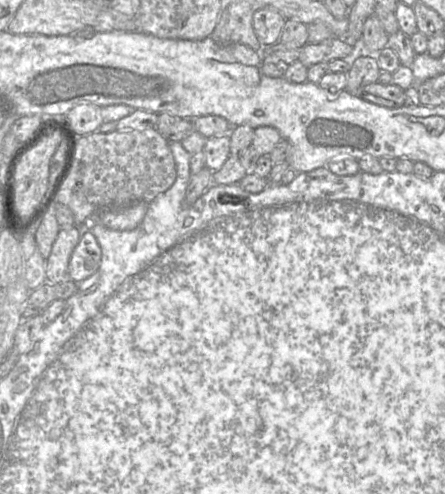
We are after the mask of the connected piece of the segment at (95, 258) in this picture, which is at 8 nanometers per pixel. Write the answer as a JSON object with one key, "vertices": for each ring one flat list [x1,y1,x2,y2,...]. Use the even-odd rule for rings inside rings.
{"vertices":[[83,230,82,236,75,247,69,262,69,278,76,283,94,275,101,264,102,250,89,230]]}

